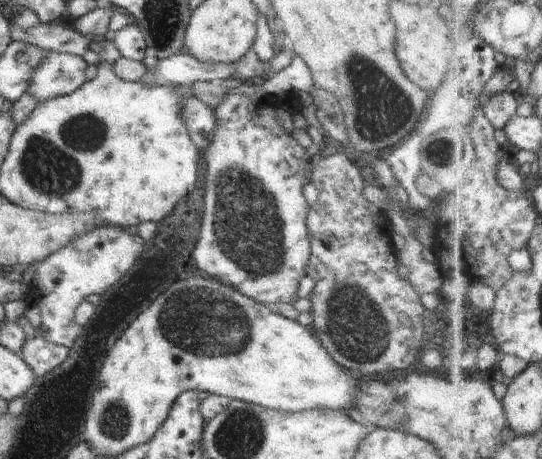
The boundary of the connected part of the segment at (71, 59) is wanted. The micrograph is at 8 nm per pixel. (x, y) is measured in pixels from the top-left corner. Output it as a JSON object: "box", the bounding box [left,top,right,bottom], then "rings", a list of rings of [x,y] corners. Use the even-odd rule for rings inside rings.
{"box":[27,51,88,103],"rings":[[[50,51],[32,72],[27,92],[38,103],[70,94],[87,81],[84,72],[88,66],[81,56]]]}

